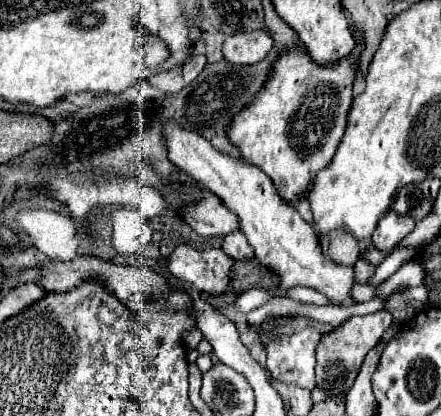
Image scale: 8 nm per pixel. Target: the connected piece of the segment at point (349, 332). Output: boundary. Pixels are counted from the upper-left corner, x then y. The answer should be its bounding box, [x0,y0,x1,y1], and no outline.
[316,311,392,397]

